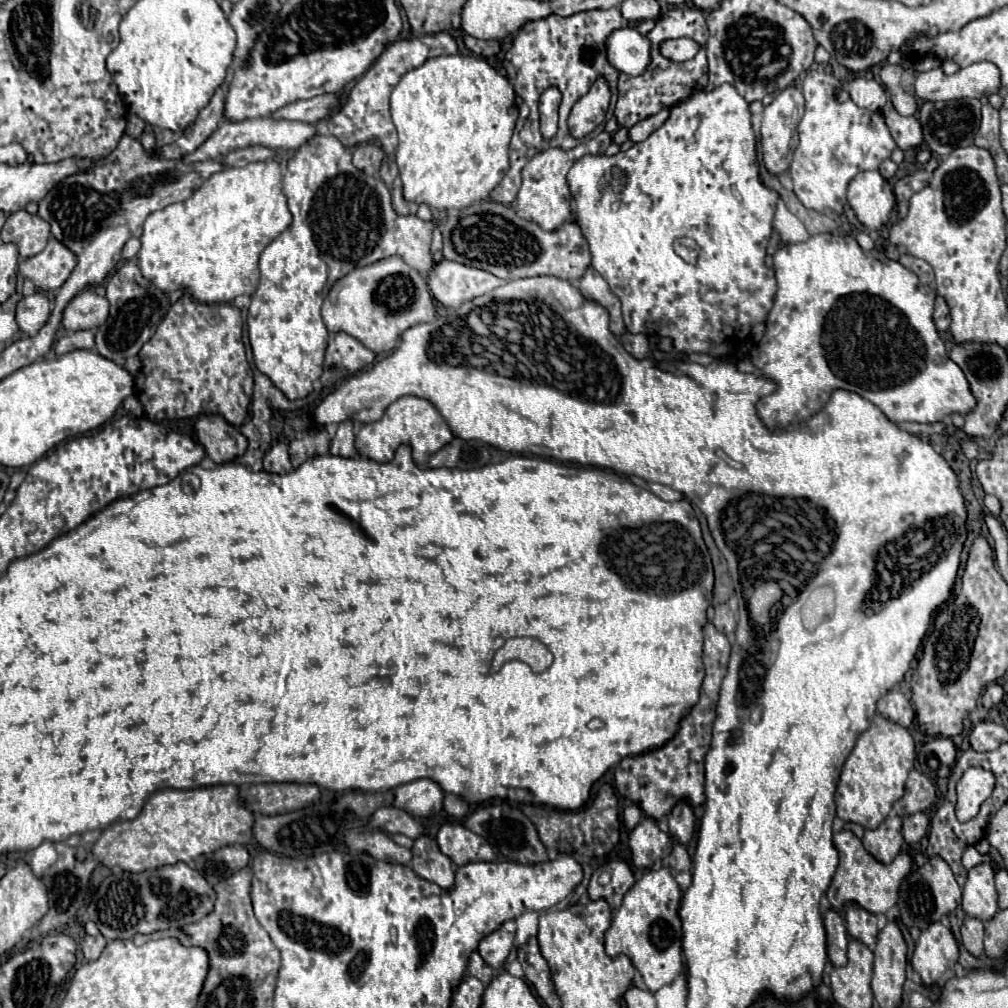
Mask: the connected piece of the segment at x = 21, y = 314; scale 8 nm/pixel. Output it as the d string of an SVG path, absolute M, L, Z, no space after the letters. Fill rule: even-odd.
M33 293L29 297L23 297L17 303L17 309L15 309L17 325L29 337L33 337L45 325L45 321L49 319L49 315L51 315L49 301L41 293Z

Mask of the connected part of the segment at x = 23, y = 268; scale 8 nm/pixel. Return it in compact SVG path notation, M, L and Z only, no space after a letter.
M51 237L47 247L39 255L23 259L19 263L19 273L25 279L31 279L37 289L53 291L59 289L63 281L67 281L75 265L77 257L63 243Z

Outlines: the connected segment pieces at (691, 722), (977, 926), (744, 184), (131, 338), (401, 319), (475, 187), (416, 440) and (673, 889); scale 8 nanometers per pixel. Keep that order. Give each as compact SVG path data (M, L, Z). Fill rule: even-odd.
M707 623L703 627L703 633L705 633L703 663L707 663L707 665L705 665L705 679L701 685L699 703L687 711L687 715L679 723L679 729L673 739L669 739L665 745L661 745L649 753L623 757L615 767L615 785L617 785L619 795L627 797L629 801L637 801L647 817L661 819L661 817L669 815L671 809L675 807L675 801L679 801L679 797L691 797L691 803L695 807L705 801L703 759L711 745L711 725L715 721L713 711L717 707L721 681L727 673L731 645L729 645L729 639L713 627L713 623Z
M967 917L961 925L961 937L963 937L963 945L965 949L979 957L983 953L983 923L975 917Z
M723 83L719 89L713 91L699 91L691 95L687 101L681 101L679 105L671 107L669 119L659 127L655 133L651 133L643 143L635 143L629 151L621 151L613 157L607 155L585 155L581 157L571 171L567 173L567 183L571 189L571 195L577 203L577 221L587 237L587 243L591 247L591 263L601 273L601 277L609 283L611 291L621 299L623 305L623 319L629 333L645 333L649 337L671 337L675 339L675 349L685 351L685 341L689 351L693 353L707 353L713 357L725 357L729 355L743 339L749 337L749 331L755 323L763 321L771 309L771 301L775 297L775 275L773 269L765 265L765 249L771 237L771 221L775 213L775 205L779 201L779 195L767 189L759 181L759 163L757 163L757 151L755 151L755 133L751 129L751 113L747 101L737 93L733 85ZM677 237L691 237L699 247L701 255L697 259L697 265L685 263L675 251L673 241Z
M125 261L125 265L109 279L107 299L111 303L111 313L107 323L97 329L95 347L103 357L115 363L123 363L127 357L137 355L139 349L153 337L159 321L165 317L171 305L163 291L155 289L149 281L143 279L135 261Z
M387 257L337 279L323 301L321 317L331 333L349 333L367 349L389 353L399 345L403 331L433 321L435 305L421 273L411 269L401 257Z
M433 57L403 75L391 93L391 119L399 135L395 161L403 179L405 199L413 203L427 203L437 211L447 211L453 207L463 209L473 201L487 199L509 169L507 149L517 117L519 111L515 105L513 85L479 57Z
M407 395L407 397L401 397L399 401L395 401L393 405L389 405L385 415L379 421L363 425L357 433L355 447L361 457L373 459L377 463L385 463L385 461L393 459L393 453L401 443L407 443L413 449L413 461L419 467L425 467L429 457L435 451L439 451L443 445L447 445L451 439L453 439L453 433L451 433L449 425L443 421L441 413L429 401Z
M667 867L651 869L625 893L623 903L611 921L611 927L605 931L607 955L627 955L641 971L643 981L651 991L673 983L673 979L683 971L683 931L679 919L679 905L681 889L673 879L671 871Z

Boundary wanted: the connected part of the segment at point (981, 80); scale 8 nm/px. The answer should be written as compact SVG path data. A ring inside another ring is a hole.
M989 61L973 63L955 75L947 77L941 67L919 73L915 81L917 97L925 101L949 101L965 97L989 97L999 91L999 69Z

